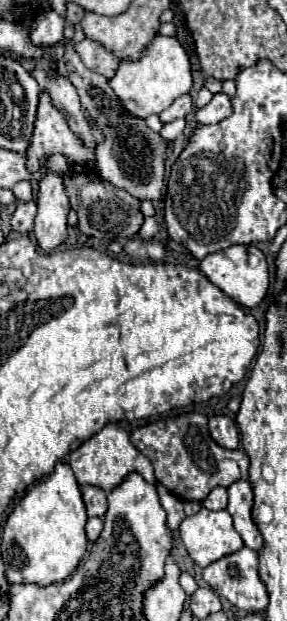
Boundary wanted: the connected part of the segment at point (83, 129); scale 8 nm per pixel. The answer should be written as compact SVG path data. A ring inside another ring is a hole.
M35 69L35 71L31 71L31 75L39 81L39 87L43 91L49 91L55 107L65 113L69 127L83 139L83 143L87 147L93 149L95 143L101 139L101 133L93 123L89 123L85 119L83 107L81 107L79 97L77 97L77 91L69 83L69 79L63 77L63 75L53 79L53 77L49 77L47 69Z

